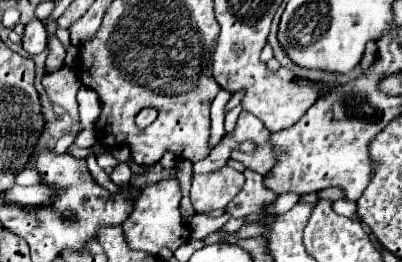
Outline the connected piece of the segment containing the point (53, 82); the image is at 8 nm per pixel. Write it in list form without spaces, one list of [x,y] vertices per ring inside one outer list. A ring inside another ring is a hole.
[[[63,67],[51,75],[45,75],[41,79],[41,85],[45,87],[47,91],[47,97],[51,103],[63,107],[75,123],[79,123],[79,113],[75,111],[75,95],[81,87],[79,79],[77,79],[77,73],[73,67]]]

